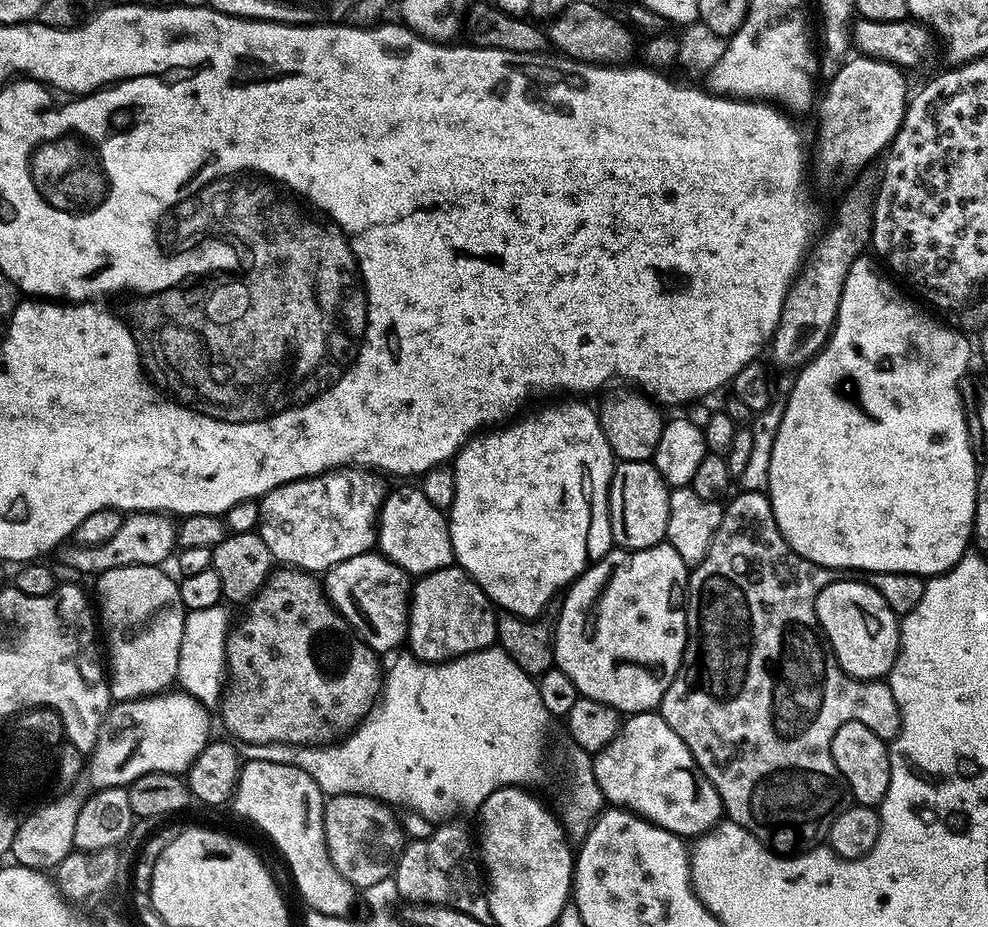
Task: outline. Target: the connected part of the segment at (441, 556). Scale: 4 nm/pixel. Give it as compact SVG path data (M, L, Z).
M419 486L400 488L385 495L378 513L376 544L380 555L398 565L409 577L419 578L428 572L453 567L454 557L448 517L426 499Z

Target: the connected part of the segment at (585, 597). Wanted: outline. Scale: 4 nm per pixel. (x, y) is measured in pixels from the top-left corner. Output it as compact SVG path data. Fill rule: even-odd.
M655 544L642 550L613 550L605 554L596 564L589 564L588 569L563 593L564 605L560 608L560 617L554 620L554 647L556 649L555 667L560 668L570 678L570 682L577 687L580 696L590 698L594 702L608 704L621 714L633 712L650 712L659 709L662 698L674 682L676 671L680 669L682 654L688 637L688 613L686 611L686 597L688 595L689 565L678 558L678 550L669 544Z

